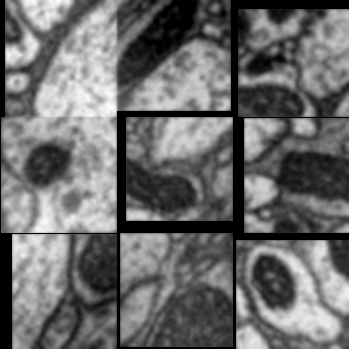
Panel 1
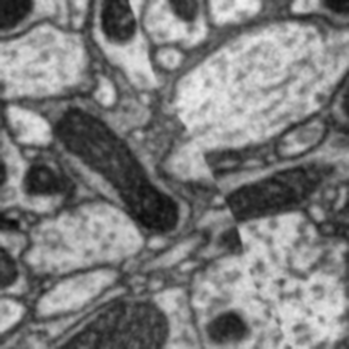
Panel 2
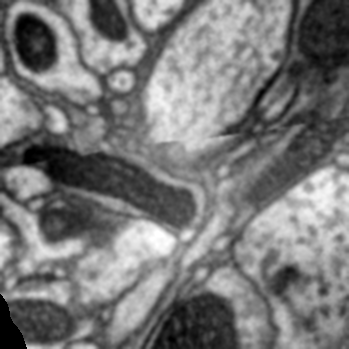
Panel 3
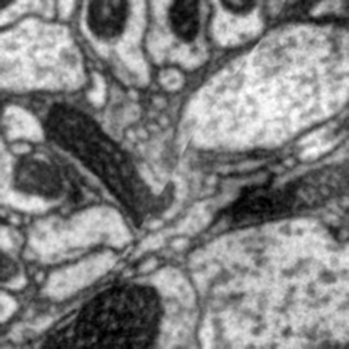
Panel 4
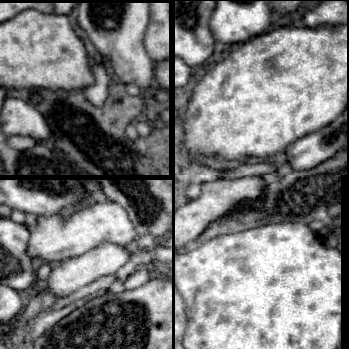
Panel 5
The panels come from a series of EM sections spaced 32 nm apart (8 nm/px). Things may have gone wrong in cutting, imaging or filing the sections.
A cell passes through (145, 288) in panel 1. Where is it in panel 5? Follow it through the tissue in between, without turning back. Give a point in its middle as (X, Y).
(66, 278)

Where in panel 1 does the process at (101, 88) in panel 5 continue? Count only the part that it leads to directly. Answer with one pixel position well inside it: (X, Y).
(302, 123)

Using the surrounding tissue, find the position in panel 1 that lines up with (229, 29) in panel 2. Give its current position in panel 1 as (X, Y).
(57, 29)

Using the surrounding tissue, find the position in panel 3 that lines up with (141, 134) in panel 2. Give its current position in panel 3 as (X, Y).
(103, 143)

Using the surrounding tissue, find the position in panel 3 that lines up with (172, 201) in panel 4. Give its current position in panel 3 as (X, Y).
(194, 208)

